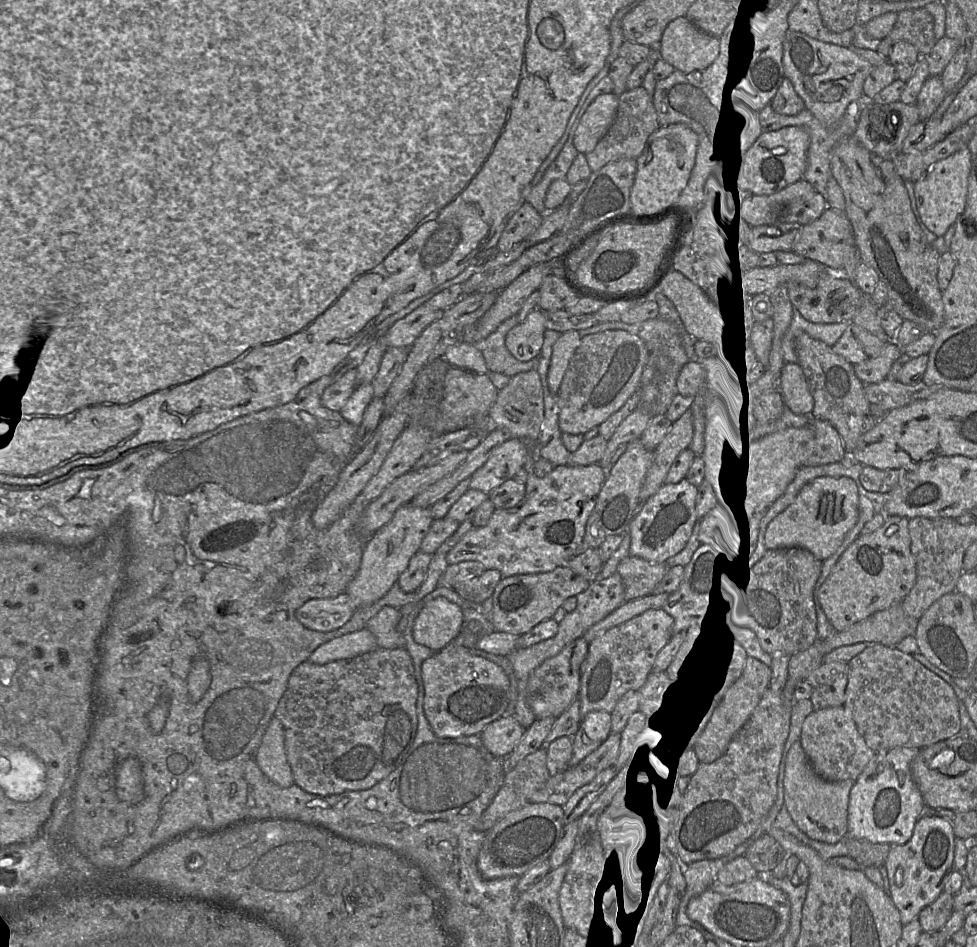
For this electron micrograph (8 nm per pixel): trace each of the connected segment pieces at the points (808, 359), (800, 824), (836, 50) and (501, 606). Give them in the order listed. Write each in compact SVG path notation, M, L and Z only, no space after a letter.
M805 332L795 338L795 351L814 398L811 416L830 422L839 432L848 453L848 450L856 446L859 438L879 420L870 412L865 384L856 376L852 363L835 353L831 346Z
M799 740L795 741L790 747L785 760L783 780L784 806L787 808L796 826L810 839L833 844L847 835L849 794L853 784L853 780L831 782L823 779L814 771Z
M790 29L784 38L783 65L785 77L792 81L796 91L804 99L805 107L824 126L836 124L852 103L860 103L866 99L863 93L864 81L873 68L869 61L859 56L851 47L822 42Z
M598 549L577 554L567 564L547 573L523 574L502 578L492 595L491 623L497 632L521 636L536 625L551 619L564 602L586 591L602 567Z

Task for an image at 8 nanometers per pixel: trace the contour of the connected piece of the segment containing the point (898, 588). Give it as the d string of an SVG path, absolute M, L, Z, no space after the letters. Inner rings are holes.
M886 516L879 529L861 534L843 552L818 589L820 606L837 632L878 611L900 604L914 587L917 577L908 523L909 519L905 517Z

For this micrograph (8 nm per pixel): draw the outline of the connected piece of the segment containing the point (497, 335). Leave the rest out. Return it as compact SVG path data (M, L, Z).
M517 315L512 316L487 338L473 343L482 352L489 372L498 372L511 378L522 372L536 371L539 356L522 363L514 358L506 347L506 335L517 324Z

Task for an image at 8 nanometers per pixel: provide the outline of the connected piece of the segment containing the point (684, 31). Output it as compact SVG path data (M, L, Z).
M685 16L668 24L658 44L661 60L683 74L701 73L718 54L718 37L698 29Z

